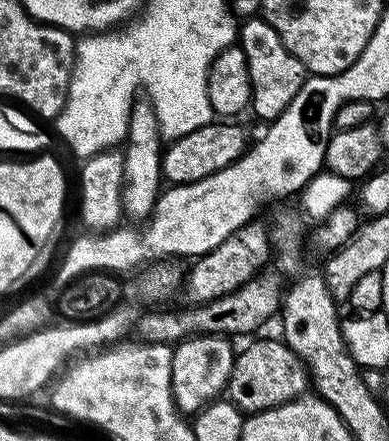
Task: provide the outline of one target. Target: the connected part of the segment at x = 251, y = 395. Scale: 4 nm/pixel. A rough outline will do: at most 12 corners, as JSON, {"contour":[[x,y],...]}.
{"contour":[[285,341],[237,350],[226,384],[243,414],[281,410],[308,389]]}

